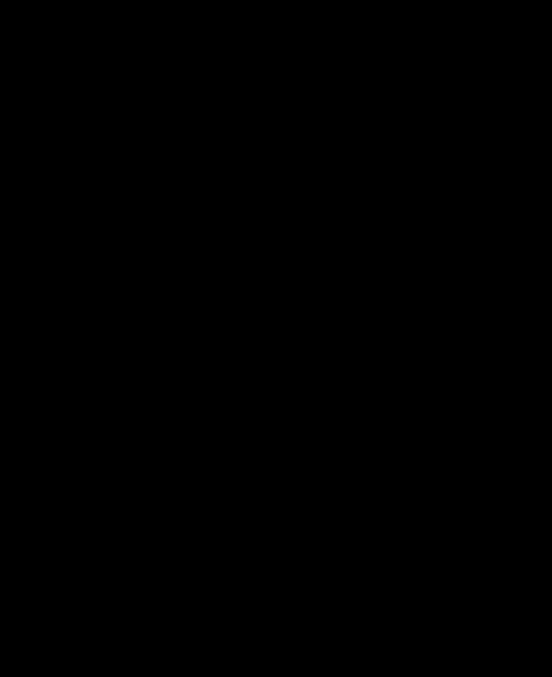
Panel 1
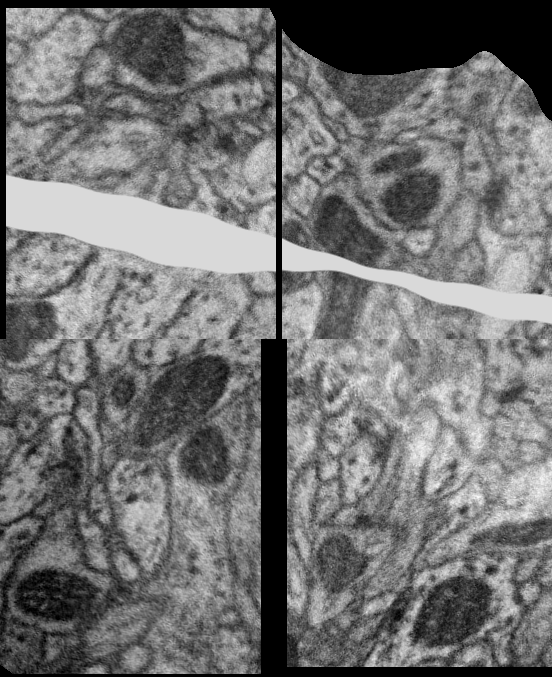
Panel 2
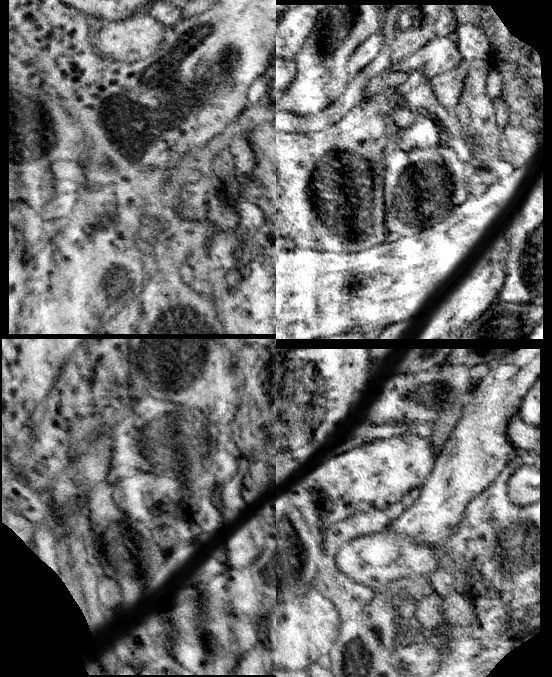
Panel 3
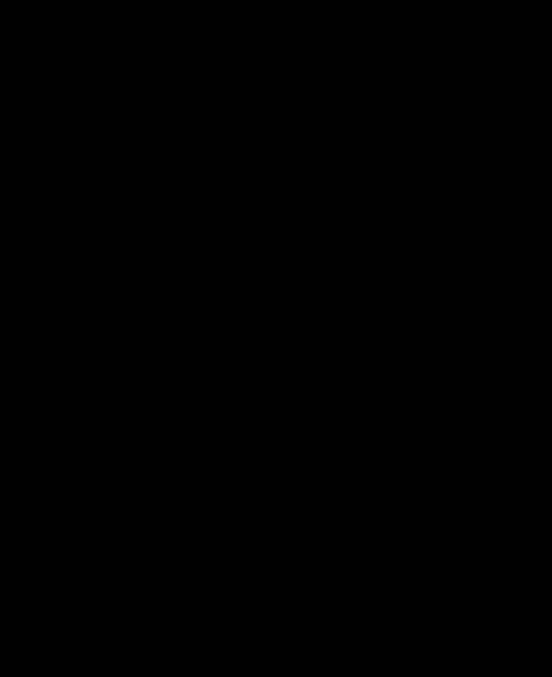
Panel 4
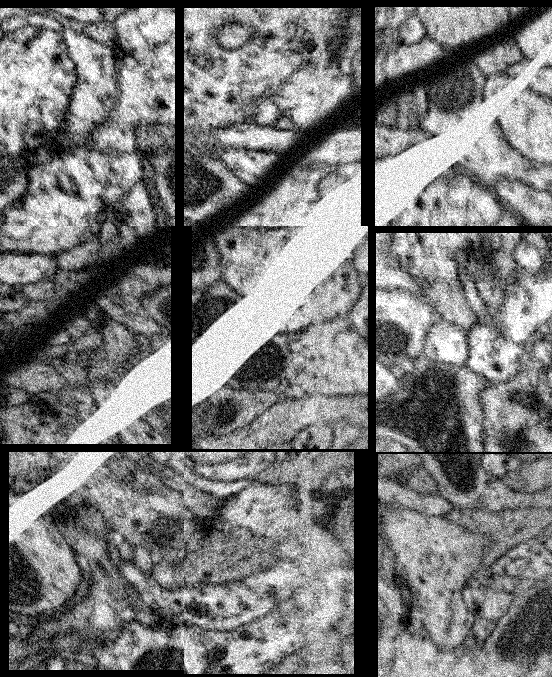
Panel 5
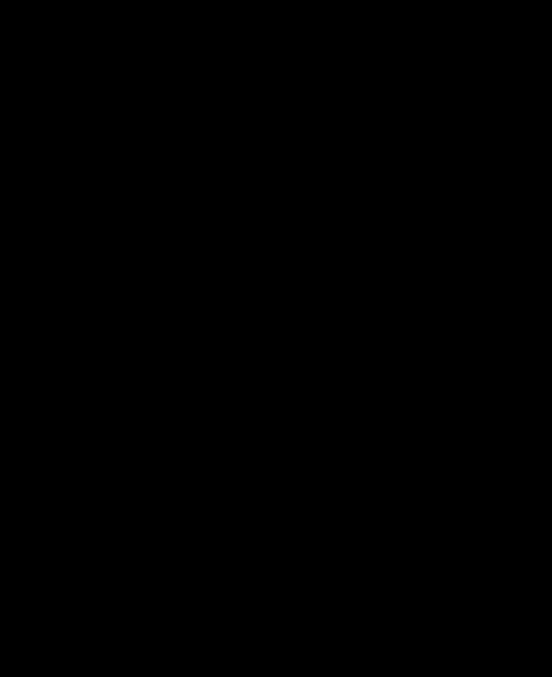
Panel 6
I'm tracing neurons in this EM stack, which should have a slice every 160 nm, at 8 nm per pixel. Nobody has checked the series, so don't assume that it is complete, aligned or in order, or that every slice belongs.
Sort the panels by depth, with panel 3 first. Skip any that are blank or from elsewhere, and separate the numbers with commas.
3, 2, 5

